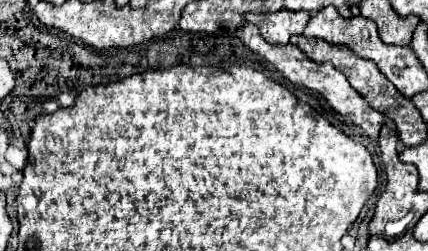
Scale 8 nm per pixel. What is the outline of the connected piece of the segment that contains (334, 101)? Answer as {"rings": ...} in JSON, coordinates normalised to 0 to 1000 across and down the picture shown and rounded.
{"rings":[[[575,92],[565,116],[556,116],[551,139],[556,139],[589,203],[617,219],[617,227],[626,235],[626,251],[636,251],[678,331],[701,339],[701,347],[715,347],[715,355],[729,355],[729,363],[743,363],[790,458],[818,466],[822,490],[836,498],[836,506],[846,506],[860,546],[883,554],[893,498],[907,498],[907,506],[916,506],[916,522],[925,522],[921,490],[916,490],[902,458],[893,458],[888,442],[869,434],[869,426],[841,386],[841,371],[813,331],[813,315],[808,315],[785,267],[776,267],[771,251],[762,251],[762,259],[738,259],[734,243],[715,235],[715,219],[710,219],[701,195],[692,195],[687,179],[678,179],[678,171],[673,171],[673,179],[631,179],[626,163],[617,163],[617,147],[607,139],[607,124],[603,124],[593,100],[584,100],[584,92]]]}

